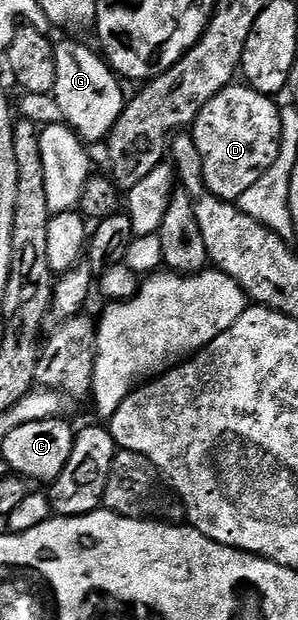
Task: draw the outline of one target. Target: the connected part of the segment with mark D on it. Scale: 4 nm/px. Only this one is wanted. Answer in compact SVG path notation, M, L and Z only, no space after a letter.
M234 83L219 91L193 120L191 135L195 139L195 147L199 147L199 159L203 159L203 179L209 190L219 195L219 199L236 203L243 191L252 187L264 175L267 167L275 163L281 142L281 109L273 101L276 100L272 96L250 89L248 84Z

